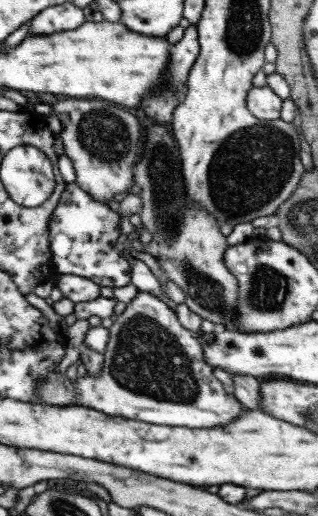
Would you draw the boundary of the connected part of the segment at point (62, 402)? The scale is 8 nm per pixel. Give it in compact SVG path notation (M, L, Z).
M139 291L135 298L119 308L113 316L109 330L109 341L104 353L104 366L97 375L77 376L75 383L57 370L36 387L41 404L49 406L83 406L111 416L122 416L129 420L163 426L185 428L219 428L243 414L245 406L234 396L231 389L225 389L217 380L206 361L200 340L195 338L179 322L175 311L157 296Z

